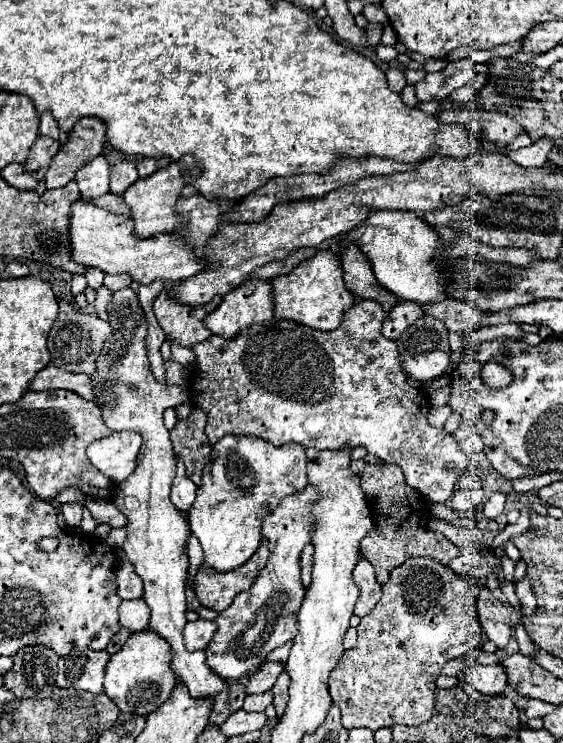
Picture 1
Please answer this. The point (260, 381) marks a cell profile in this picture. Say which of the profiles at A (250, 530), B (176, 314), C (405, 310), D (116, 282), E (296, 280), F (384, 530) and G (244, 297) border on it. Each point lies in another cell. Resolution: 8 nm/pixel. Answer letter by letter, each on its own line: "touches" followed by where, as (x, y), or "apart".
A: touches (262, 439)
B: touches (201, 341)
C: touches (382, 333)
D: apart
E: touches (314, 328)
F: touches (403, 477)
G: touches (242, 330)

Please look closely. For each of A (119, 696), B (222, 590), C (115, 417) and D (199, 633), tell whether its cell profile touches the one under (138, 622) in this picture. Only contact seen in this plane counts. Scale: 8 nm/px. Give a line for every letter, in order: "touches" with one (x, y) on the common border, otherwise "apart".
A: touches (138, 632)
B: apart
C: touches (149, 611)
D: apart

